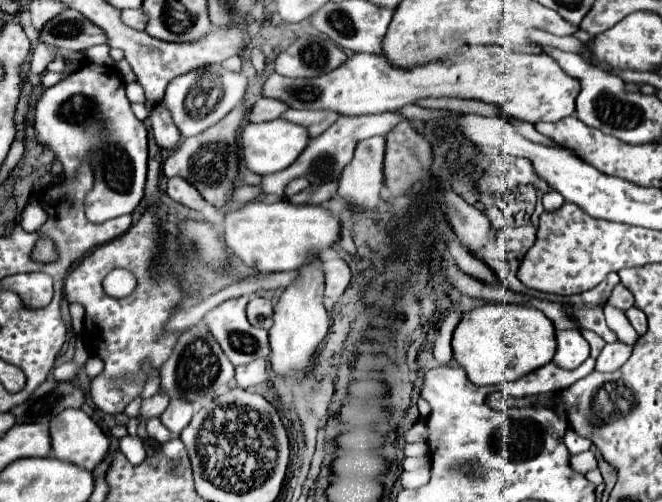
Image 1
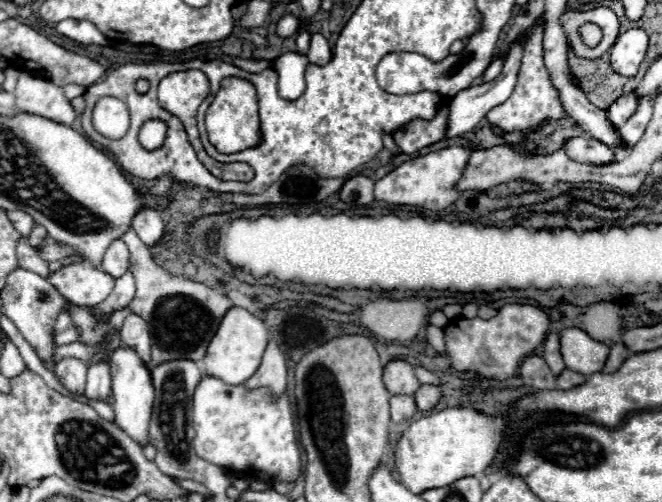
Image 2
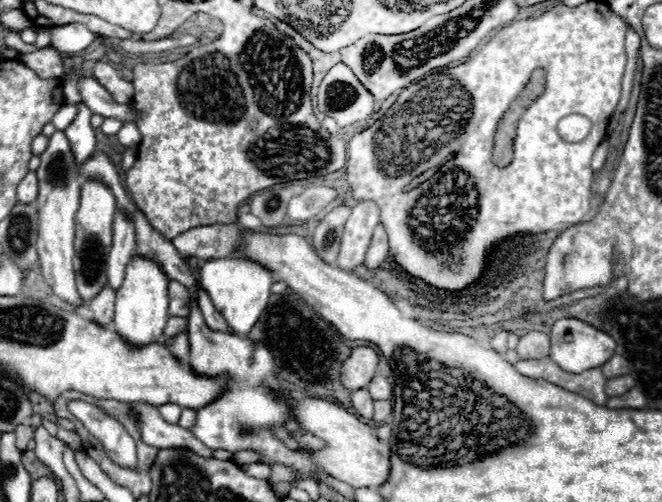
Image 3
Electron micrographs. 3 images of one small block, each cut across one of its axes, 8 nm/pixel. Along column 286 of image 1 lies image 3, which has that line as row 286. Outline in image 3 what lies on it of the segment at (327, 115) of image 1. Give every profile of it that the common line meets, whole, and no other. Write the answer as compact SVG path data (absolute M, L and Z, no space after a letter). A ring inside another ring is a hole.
M116 210L114 216L114 242L112 242L112 252L108 254L108 284L118 290L122 286L124 274L126 274L126 266L130 264L136 246L134 246L134 224Z

